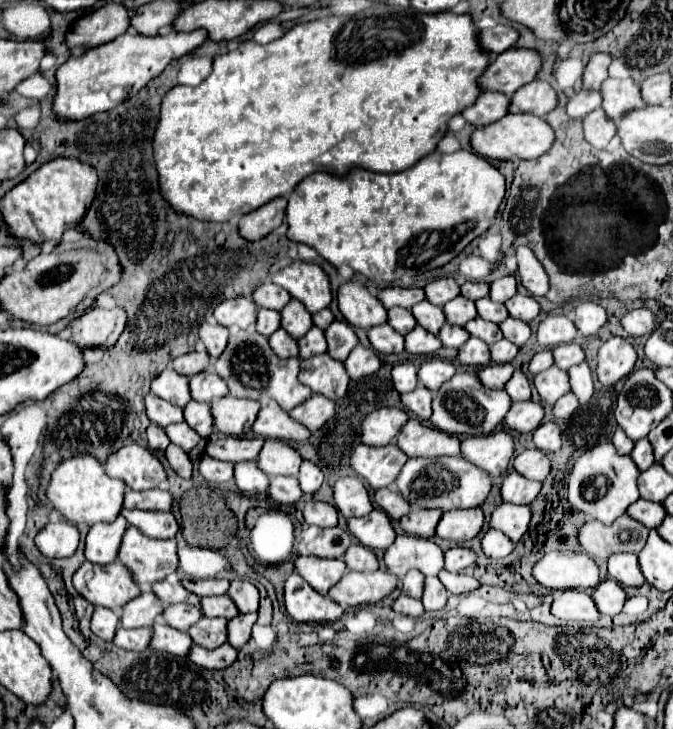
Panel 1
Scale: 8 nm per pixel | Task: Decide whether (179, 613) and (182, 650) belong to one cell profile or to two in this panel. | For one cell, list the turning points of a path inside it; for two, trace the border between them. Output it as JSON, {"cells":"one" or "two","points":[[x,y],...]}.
{"cells":"two","points":[[160,619],[165,621],[165,623],[168,624],[168,626],[171,626],[176,630],[187,632]]}

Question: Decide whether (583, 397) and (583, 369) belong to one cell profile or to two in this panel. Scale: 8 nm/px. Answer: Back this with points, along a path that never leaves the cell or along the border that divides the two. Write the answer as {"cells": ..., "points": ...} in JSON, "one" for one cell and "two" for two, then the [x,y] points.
{"cells":"one","points":[[580,383]]}

